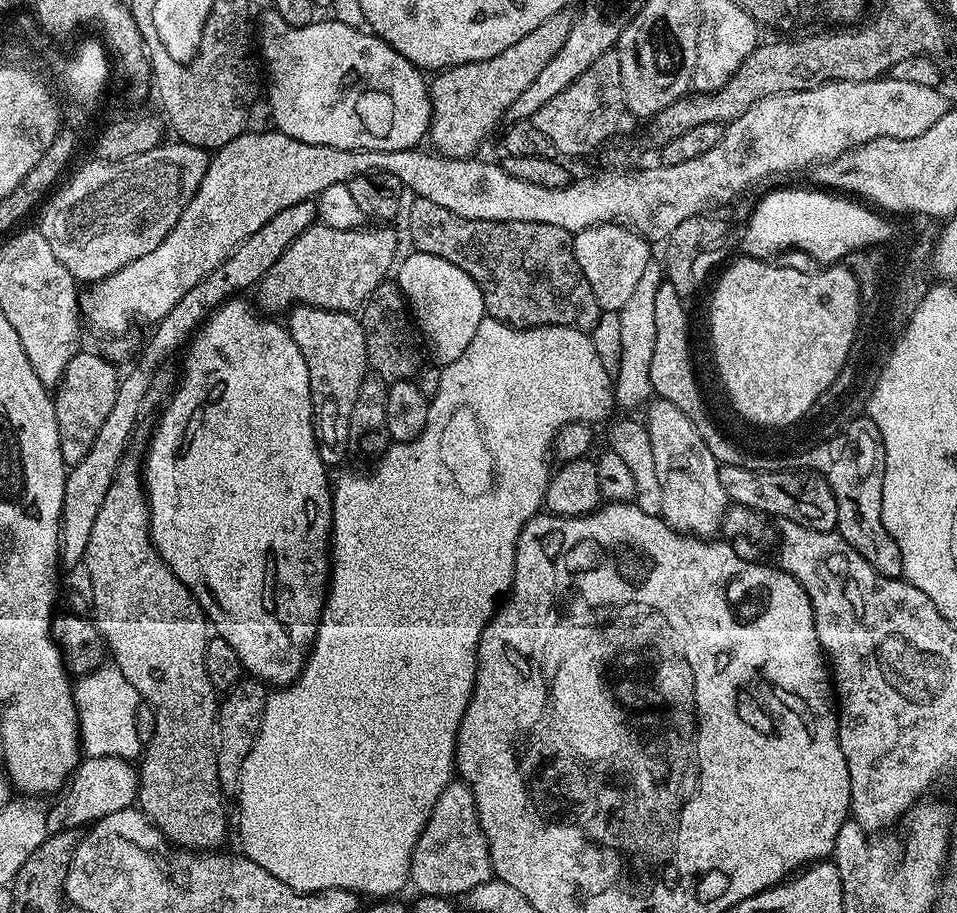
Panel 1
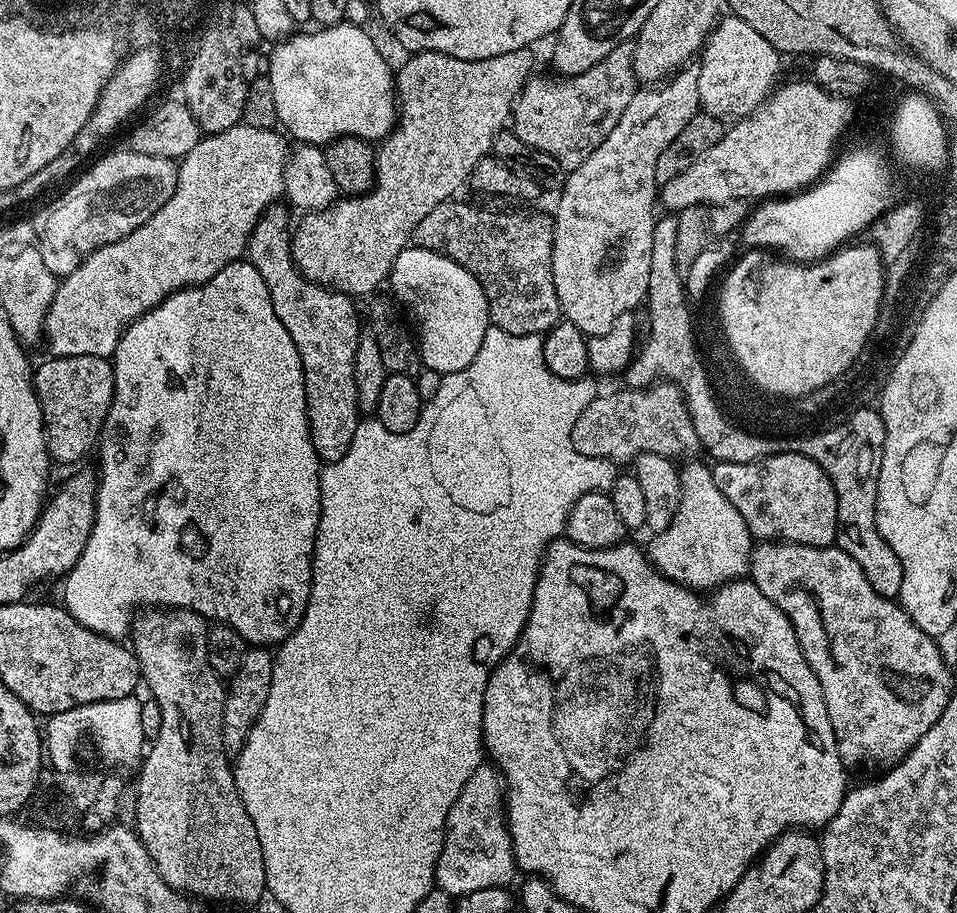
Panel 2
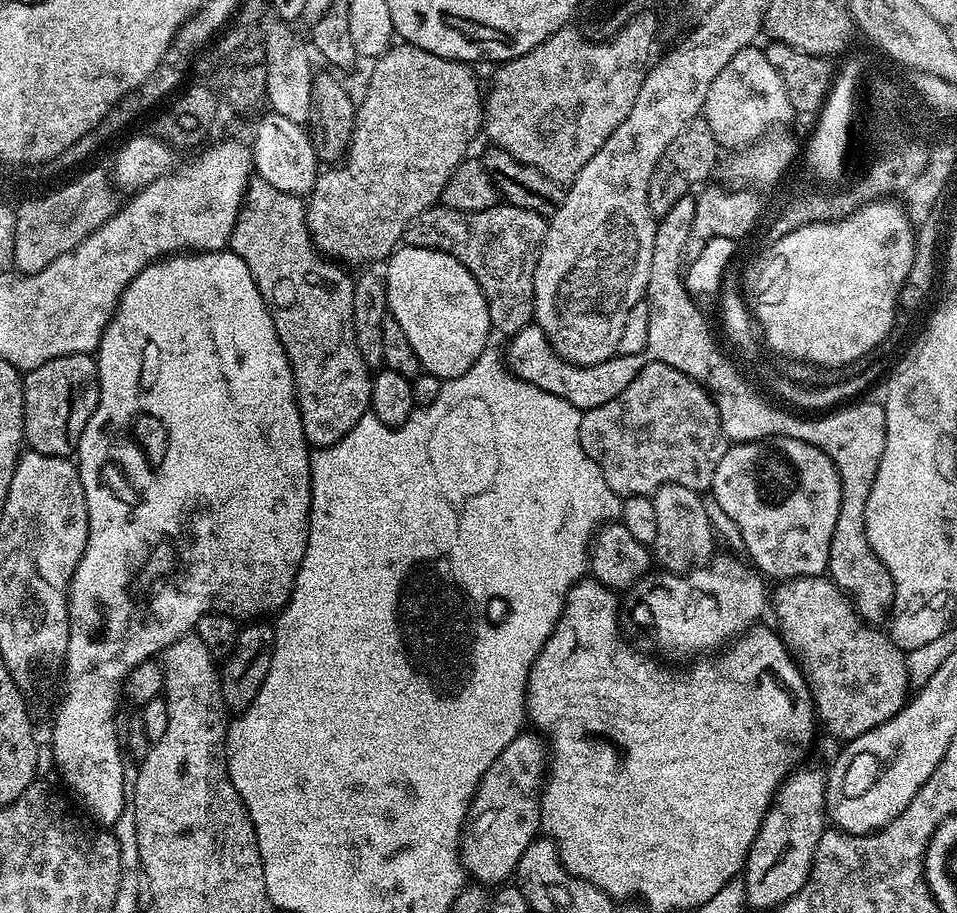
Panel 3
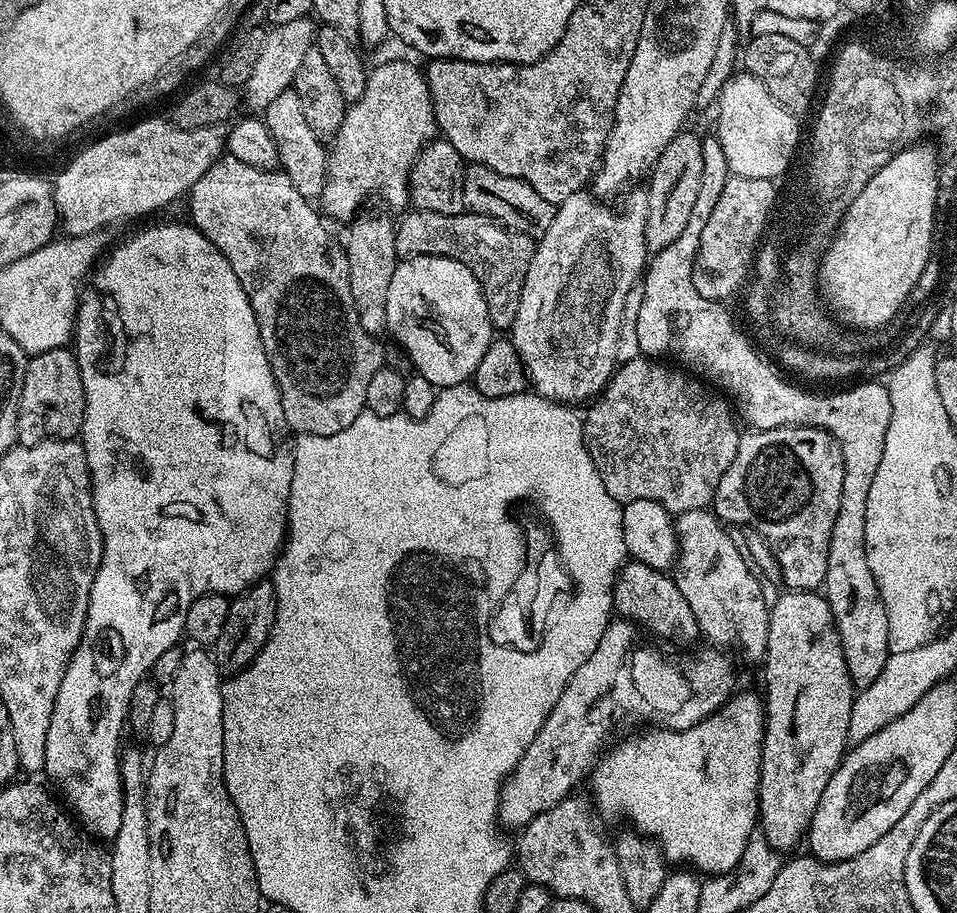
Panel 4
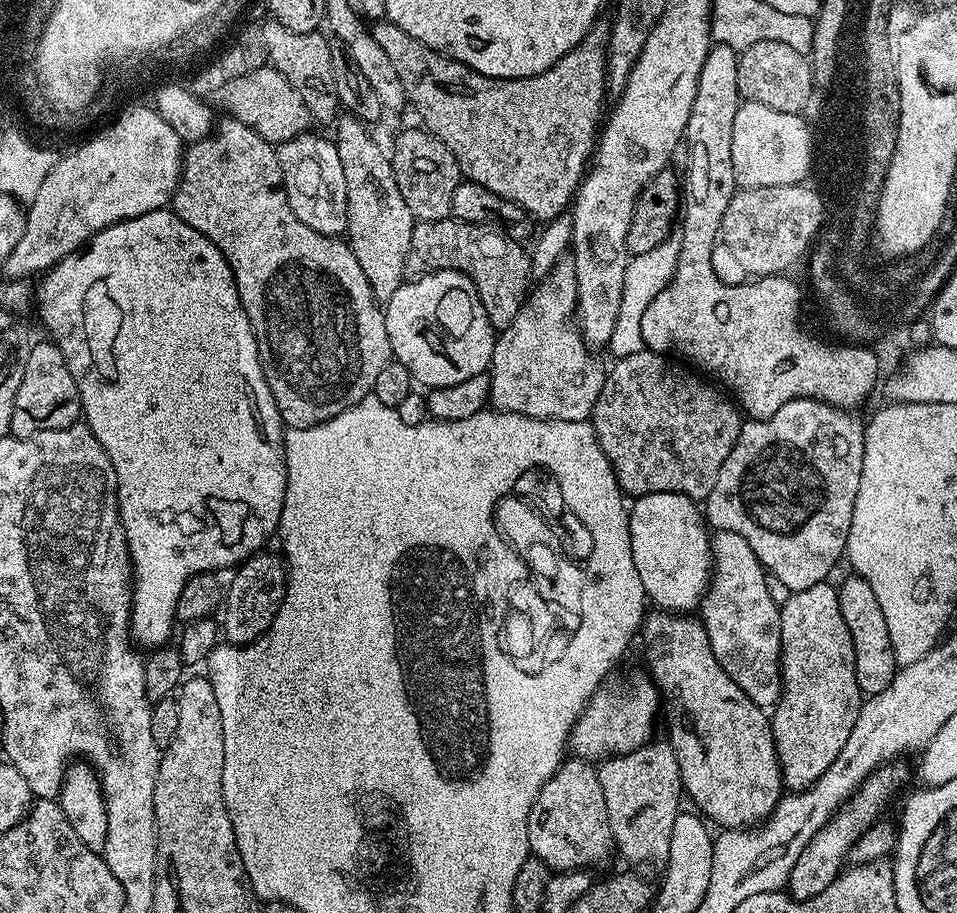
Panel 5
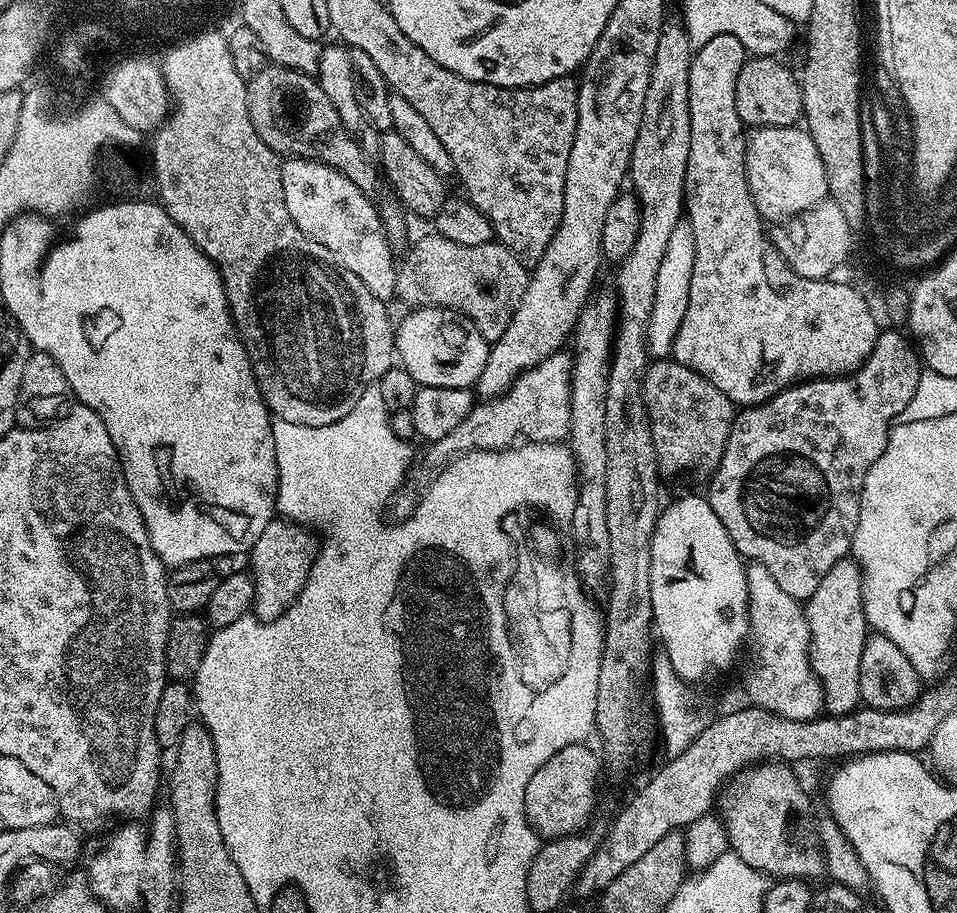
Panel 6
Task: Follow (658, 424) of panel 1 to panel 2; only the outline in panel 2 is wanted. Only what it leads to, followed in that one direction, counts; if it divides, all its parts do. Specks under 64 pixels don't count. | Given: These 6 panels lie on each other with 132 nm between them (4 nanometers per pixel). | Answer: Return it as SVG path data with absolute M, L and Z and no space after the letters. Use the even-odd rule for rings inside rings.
M688 464L680 468L680 501L672 524L664 532L655 533L652 541L646 544L646 555L653 568L668 580L673 580L683 588L693 590L715 590L721 584L739 580L749 571L754 547L751 530L742 522L742 514L730 506L730 498L714 486L711 467L704 464Z

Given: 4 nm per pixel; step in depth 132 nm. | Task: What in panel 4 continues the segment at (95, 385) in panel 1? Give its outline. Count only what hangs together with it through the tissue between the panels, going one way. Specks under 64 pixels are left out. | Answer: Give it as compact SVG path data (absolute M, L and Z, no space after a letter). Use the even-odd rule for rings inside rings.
M65 346L35 353L29 359L22 382L17 441L37 444L43 440L71 440L79 433L83 421L84 391L75 351Z

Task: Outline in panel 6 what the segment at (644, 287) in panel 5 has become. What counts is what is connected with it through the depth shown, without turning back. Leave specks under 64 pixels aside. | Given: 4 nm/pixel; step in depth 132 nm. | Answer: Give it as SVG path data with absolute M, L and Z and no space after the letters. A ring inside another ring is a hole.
M681 218L666 242L666 254L662 254L662 266L658 266L658 278L654 286L654 306L648 319L648 354L652 358L668 358L672 355L672 343L686 314L690 302L690 274L694 274L694 234L687 219Z

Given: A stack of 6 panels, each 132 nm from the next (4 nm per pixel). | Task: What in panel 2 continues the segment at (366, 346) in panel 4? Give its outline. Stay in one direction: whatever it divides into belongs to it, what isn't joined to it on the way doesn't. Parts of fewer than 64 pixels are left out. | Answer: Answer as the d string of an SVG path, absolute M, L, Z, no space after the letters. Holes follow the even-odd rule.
M277 202L264 209L260 221L248 239L246 259L248 263L262 274L262 282L266 282L266 290L270 290L270 302L274 306L274 314L278 314L278 322L286 326L286 334L294 338L294 346L298 346L298 358L302 362L304 389L306 390L306 406L308 407L308 429L314 442L314 450L324 464L333 464L350 450L350 442L354 442L356 426L362 419L362 413L356 401L354 386L354 350L358 350L358 342L362 335L362 320L356 317L353 297L345 292L336 292L330 286L315 284L306 279L296 269L292 260L292 238L290 235L289 209Z

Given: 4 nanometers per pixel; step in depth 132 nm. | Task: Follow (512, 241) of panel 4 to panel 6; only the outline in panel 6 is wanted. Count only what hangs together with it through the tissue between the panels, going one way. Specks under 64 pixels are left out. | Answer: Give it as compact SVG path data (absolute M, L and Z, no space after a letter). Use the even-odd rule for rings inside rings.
M435 234L424 236L399 261L396 270L397 301L414 308L447 308L470 320L482 338L495 342L506 334L510 318L528 285L529 269L521 257L499 242L462 246Z

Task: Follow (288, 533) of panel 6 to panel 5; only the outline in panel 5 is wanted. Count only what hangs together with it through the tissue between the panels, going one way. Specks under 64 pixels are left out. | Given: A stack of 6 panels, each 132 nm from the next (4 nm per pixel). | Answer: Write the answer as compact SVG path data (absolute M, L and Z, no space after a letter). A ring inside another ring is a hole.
M261 550L248 557L231 573L232 581L227 581L226 595L222 605L222 636L229 644L253 644L274 622L284 601L284 591L288 585L288 570L279 555L269 550Z

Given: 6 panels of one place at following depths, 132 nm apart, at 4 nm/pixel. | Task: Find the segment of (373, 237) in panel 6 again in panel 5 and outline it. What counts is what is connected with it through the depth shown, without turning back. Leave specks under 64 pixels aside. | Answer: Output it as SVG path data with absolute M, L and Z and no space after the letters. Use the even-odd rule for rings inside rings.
M305 134L295 136L282 142L276 148L276 157L284 175L284 189L290 202L290 210L298 214L298 222L310 226L310 230L318 230L318 234L343 237L348 231L348 199L346 198L346 174L342 170L342 158L338 158L338 150L331 139L324 136Z

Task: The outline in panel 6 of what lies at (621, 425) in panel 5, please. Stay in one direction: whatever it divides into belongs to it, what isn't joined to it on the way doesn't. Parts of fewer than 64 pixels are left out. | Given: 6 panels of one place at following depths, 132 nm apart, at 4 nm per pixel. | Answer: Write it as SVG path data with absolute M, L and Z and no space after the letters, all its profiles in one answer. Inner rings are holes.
M656 358L644 369L644 406L648 410L648 429L654 442L656 467L661 477L711 477L722 462L737 405L701 372L687 368L671 358Z

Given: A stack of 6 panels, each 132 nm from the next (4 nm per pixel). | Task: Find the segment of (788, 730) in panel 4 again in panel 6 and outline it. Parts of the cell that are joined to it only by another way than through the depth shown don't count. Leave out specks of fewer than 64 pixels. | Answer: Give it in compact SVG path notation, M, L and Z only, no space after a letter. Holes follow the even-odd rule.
M852 558L834 562L803 609L812 639L812 645L808 647L812 669L824 686L824 708L833 716L853 712L861 703L858 670L862 666L862 650L870 635L862 602L859 563Z

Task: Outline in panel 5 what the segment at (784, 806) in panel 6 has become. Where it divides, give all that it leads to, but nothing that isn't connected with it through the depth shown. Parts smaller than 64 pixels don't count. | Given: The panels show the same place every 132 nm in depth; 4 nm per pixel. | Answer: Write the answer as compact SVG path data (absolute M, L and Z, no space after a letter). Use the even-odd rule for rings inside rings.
M652 610L644 620L644 628L642 624L642 636L643 632L644 648L648 651L647 671L666 705L666 739L676 751L680 782L687 799L689 796L709 821L721 824L719 827L724 830L755 826L767 820L786 792L769 713L750 702L734 678L722 670L718 658L714 658L714 650L710 650L704 625L695 615Z

